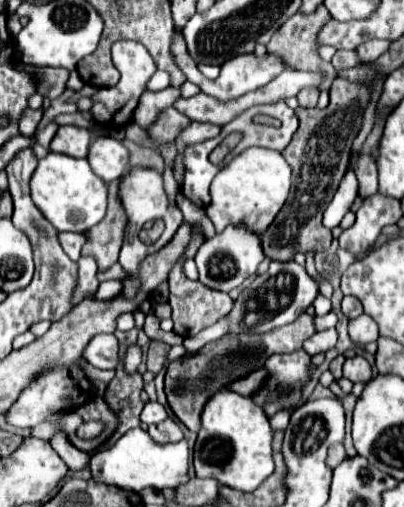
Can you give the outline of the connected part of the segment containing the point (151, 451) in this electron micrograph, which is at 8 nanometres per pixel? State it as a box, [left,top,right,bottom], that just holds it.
[90,427,188,491]

